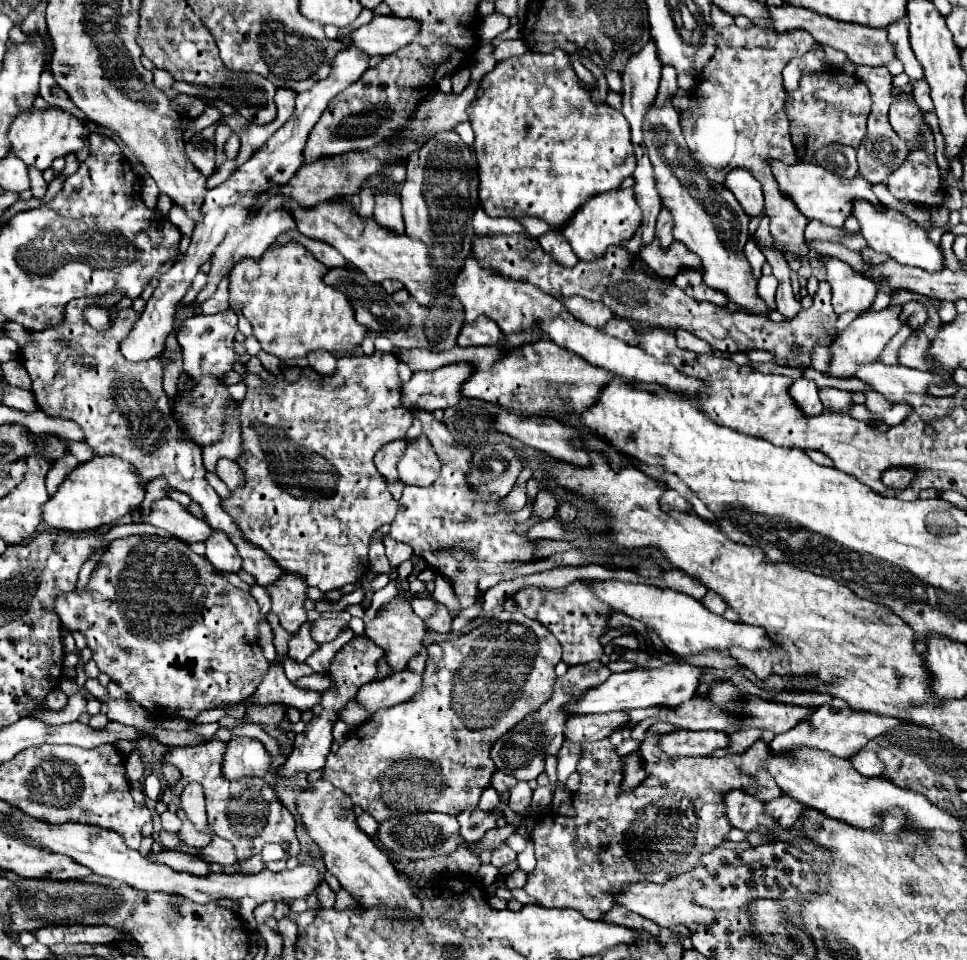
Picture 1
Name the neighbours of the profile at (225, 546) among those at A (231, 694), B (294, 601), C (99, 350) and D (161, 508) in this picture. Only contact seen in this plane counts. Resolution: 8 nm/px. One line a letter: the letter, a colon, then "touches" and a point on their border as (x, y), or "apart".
A: touches (212, 563)
B: apart
C: touches (232, 544)
D: touches (209, 536)

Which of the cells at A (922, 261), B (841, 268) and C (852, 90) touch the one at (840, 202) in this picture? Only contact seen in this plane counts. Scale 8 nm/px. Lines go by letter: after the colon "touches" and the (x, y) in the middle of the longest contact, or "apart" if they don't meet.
A: touches (866, 200)
B: apart
C: touches (807, 161)

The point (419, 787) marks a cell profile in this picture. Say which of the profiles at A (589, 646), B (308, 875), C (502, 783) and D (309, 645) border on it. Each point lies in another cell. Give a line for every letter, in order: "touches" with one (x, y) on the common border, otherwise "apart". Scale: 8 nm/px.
A: touches (540, 624)
B: apart
C: touches (490, 777)
D: apart

